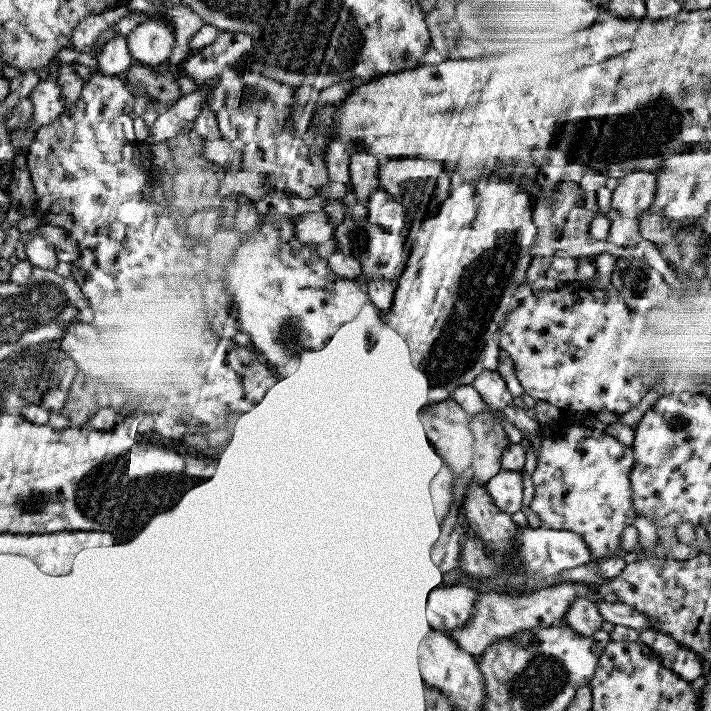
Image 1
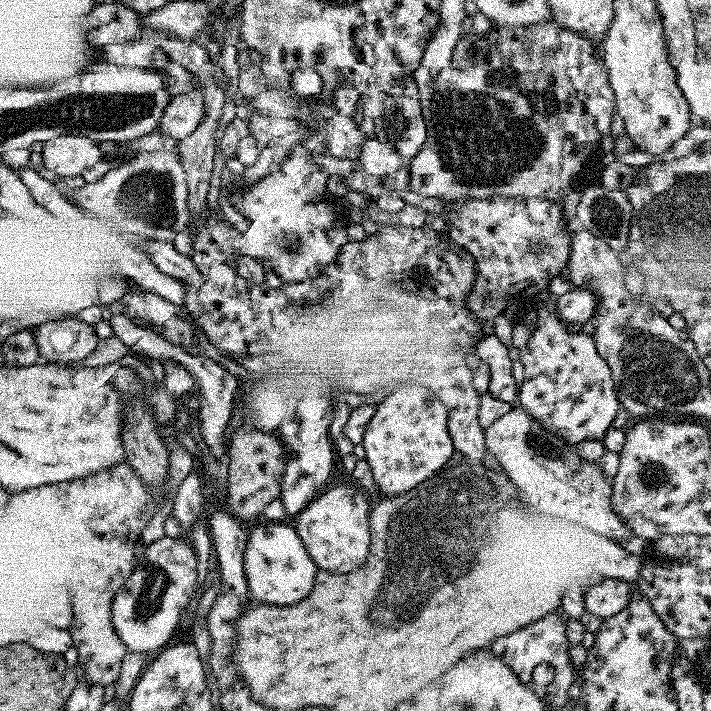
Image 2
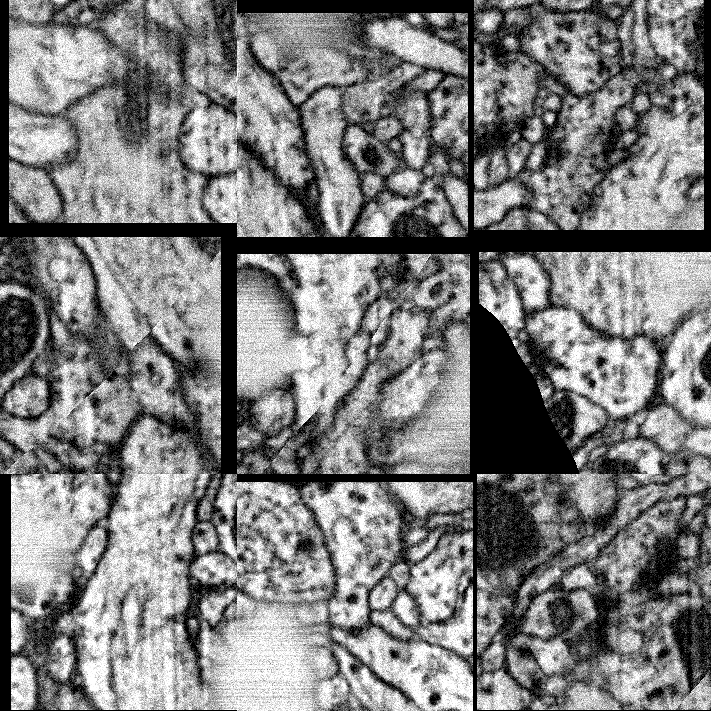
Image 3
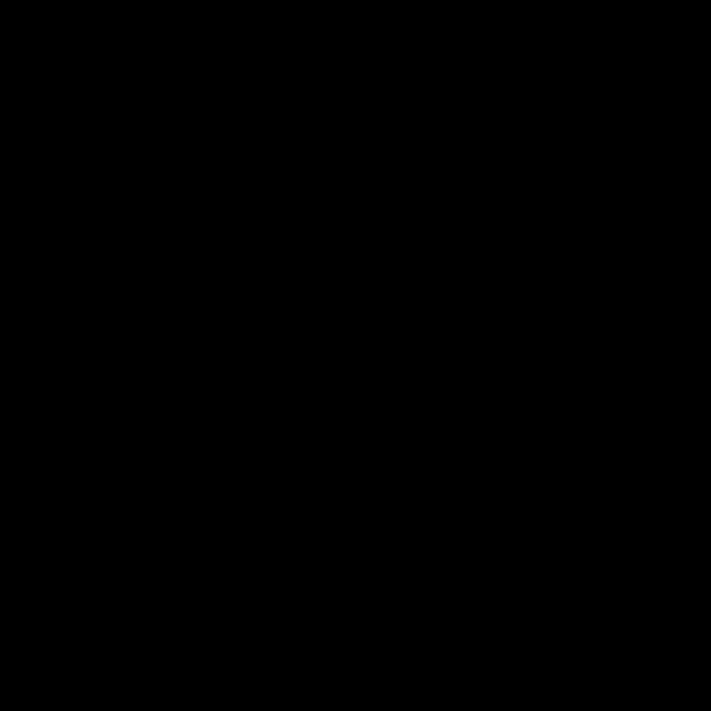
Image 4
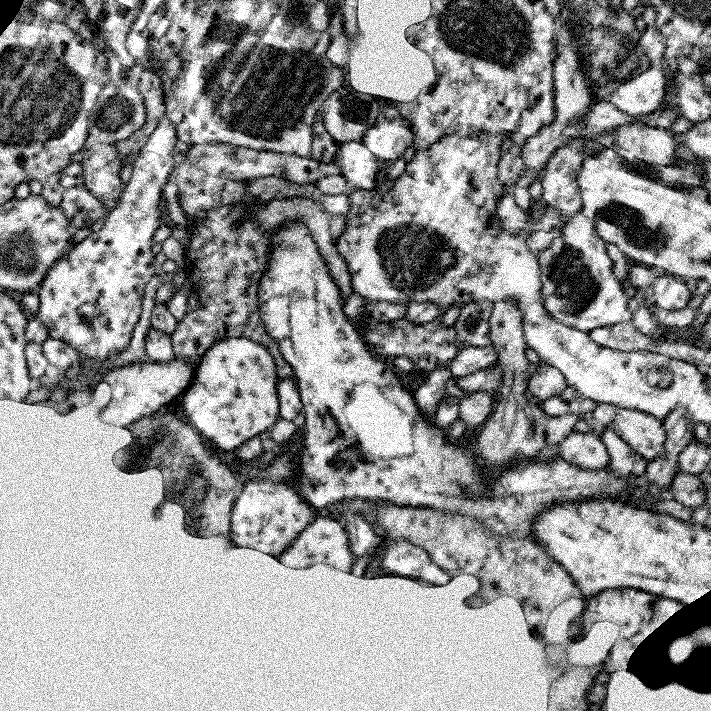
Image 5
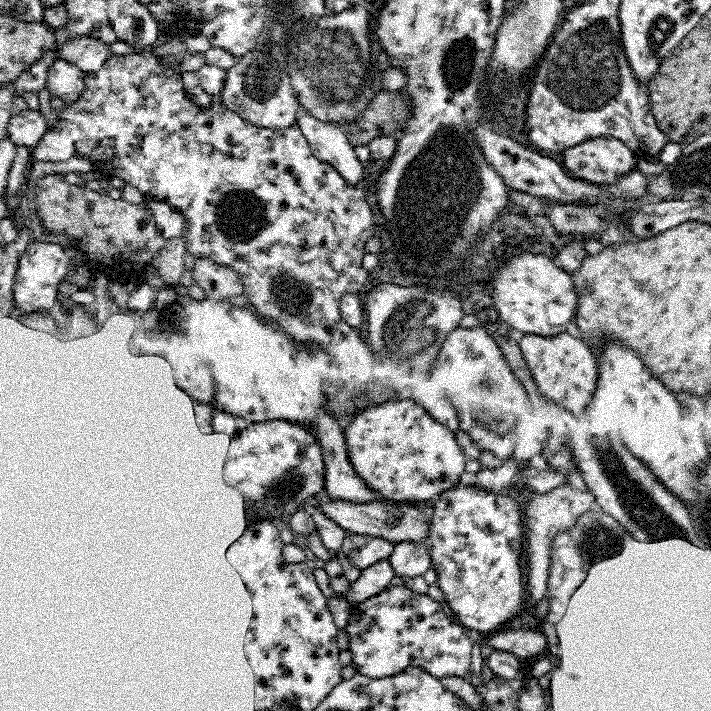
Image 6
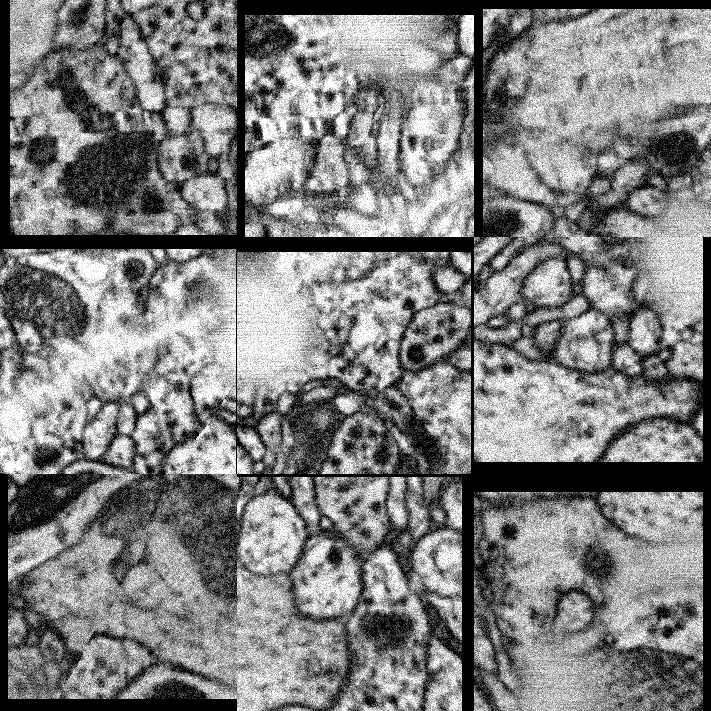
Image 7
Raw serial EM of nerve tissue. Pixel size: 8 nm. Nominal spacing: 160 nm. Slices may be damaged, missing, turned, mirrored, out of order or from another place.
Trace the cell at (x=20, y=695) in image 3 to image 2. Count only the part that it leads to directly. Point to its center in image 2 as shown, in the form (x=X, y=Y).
(x=276, y=570)

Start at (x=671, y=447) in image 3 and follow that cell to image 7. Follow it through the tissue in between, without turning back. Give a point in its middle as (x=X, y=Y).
(x=644, y=595)

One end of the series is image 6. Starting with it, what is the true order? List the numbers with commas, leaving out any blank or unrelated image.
6, 1, 3, 5, 2, 7

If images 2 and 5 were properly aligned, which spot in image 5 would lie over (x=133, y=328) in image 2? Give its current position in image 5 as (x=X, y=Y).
(x=541, y=425)

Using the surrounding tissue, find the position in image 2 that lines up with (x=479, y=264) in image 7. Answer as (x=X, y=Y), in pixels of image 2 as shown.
(x=147, y=261)

